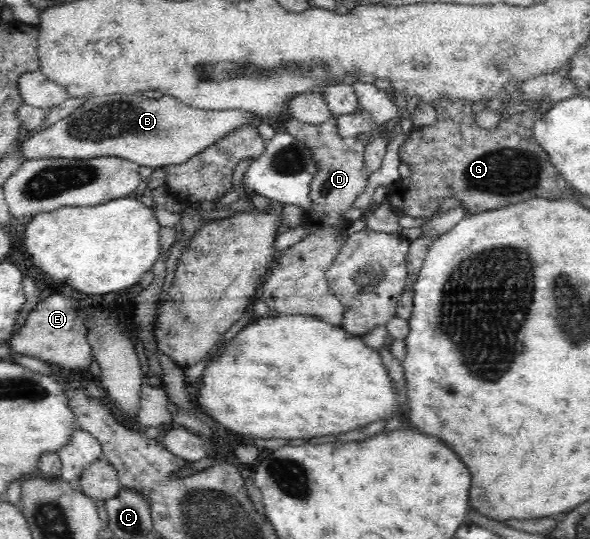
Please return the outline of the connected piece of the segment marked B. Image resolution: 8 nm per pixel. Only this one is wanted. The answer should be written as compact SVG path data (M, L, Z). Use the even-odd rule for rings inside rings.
M137 91L131 94L116 94L109 96L91 97L85 100L73 114L58 120L41 133L35 133L21 144L21 157L27 160L43 158L63 158L85 160L103 156L115 156L129 160L139 166L152 169L165 168L184 164L198 156L203 150L210 148L223 138L230 136L237 129L259 123L261 118L249 111L241 109L209 110L195 108L182 103L174 96L163 95L161 98L151 99Z

